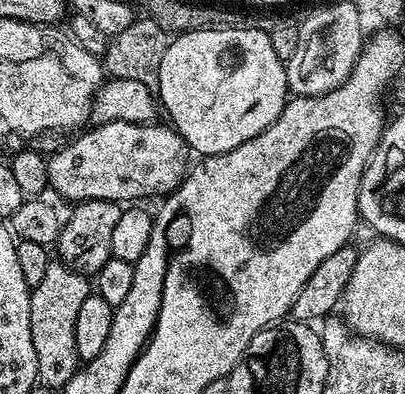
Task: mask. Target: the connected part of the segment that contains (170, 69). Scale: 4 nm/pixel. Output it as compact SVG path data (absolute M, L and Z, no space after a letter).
M223 28L222 30L200 30L199 32L187 32L186 34L178 33L168 43L163 60L159 67L159 84L155 91L156 97L159 99L160 105L169 113L168 121L174 130L180 134L185 145L190 151L196 152L198 155L208 156L210 154L222 154L223 152L231 152L231 148L239 148L239 144L243 144L247 140L251 140L255 136L259 136L266 128L274 122L279 116L279 112L283 112L287 99L290 97L291 91L287 84L287 72L285 71L285 63L279 60L279 56L275 56L275 48L271 48L271 40L268 33L261 28Z

